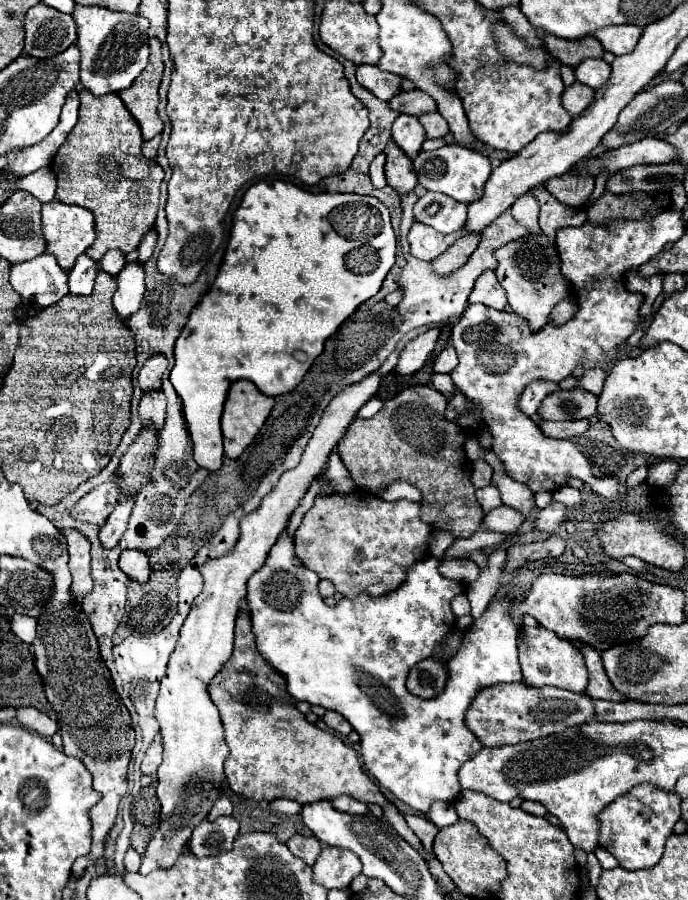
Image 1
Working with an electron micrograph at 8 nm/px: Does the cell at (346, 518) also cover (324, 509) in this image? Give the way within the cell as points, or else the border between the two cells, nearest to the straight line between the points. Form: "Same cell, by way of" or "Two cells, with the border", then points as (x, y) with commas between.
Same cell, by way of (336, 510)

